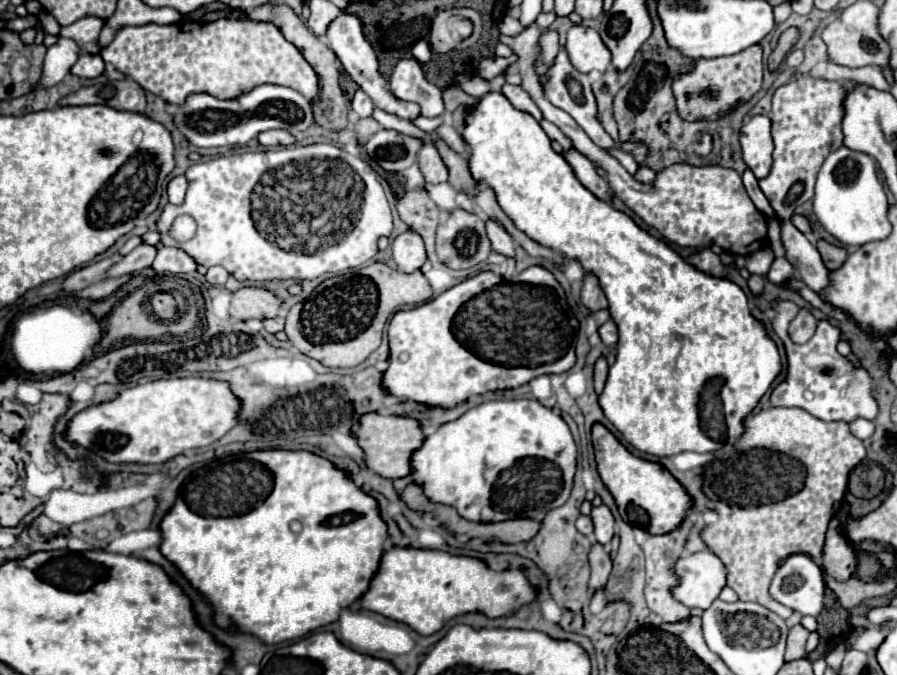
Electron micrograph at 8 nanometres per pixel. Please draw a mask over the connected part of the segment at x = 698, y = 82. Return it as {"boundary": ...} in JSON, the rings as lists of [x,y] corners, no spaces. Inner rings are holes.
{"boundary":[[[750,46],[748,50],[742,50],[740,54],[734,56],[724,56],[724,58],[696,58],[692,60],[692,68],[688,72],[676,74],[672,78],[672,92],[676,98],[676,108],[682,120],[686,122],[710,122],[712,118],[724,118],[728,116],[732,110],[736,110],[738,106],[746,104],[760,88],[762,88],[762,80],[764,80],[764,60],[762,60],[762,46]]]}

